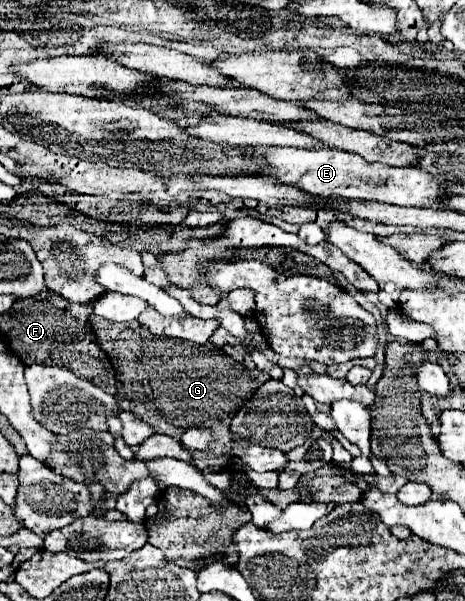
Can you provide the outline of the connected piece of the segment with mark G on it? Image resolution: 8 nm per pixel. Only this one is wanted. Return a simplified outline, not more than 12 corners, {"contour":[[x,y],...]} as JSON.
{"contour":[[89,321],[117,399],[157,433],[215,433],[269,373],[137,321]]}

